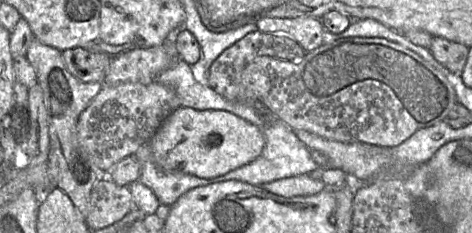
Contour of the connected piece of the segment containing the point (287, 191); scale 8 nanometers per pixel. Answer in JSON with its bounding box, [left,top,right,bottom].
[260,174,326,198]

